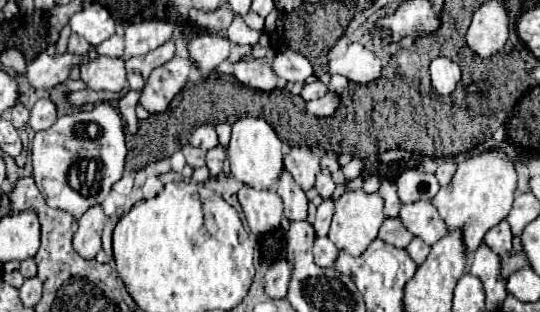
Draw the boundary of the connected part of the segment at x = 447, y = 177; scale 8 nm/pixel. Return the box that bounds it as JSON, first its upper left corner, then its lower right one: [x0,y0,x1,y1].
[435,157,457,185]

